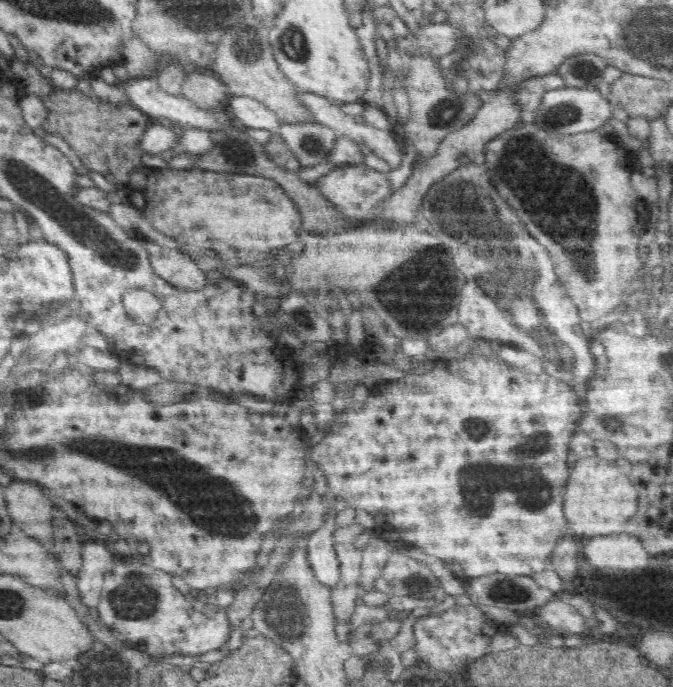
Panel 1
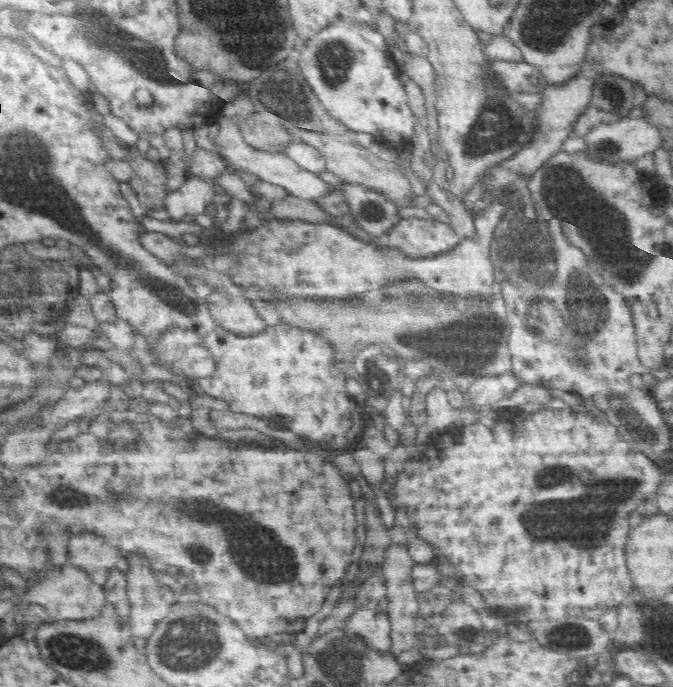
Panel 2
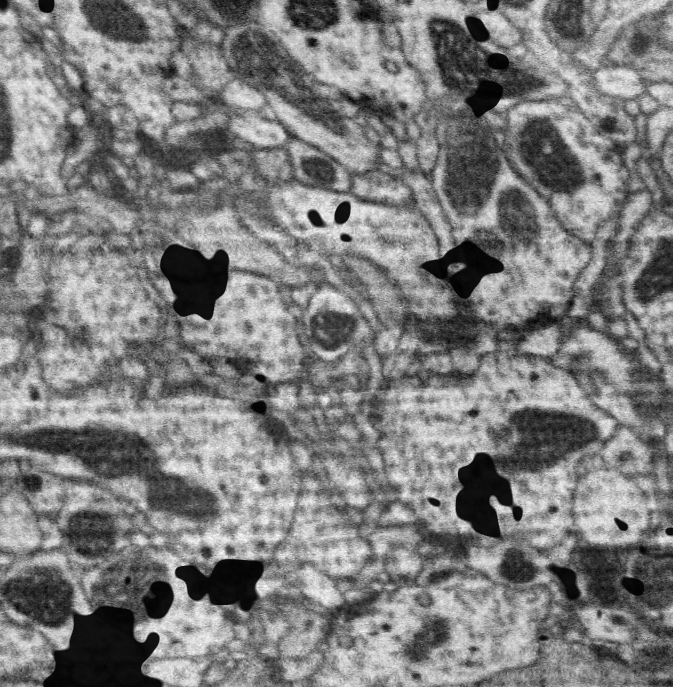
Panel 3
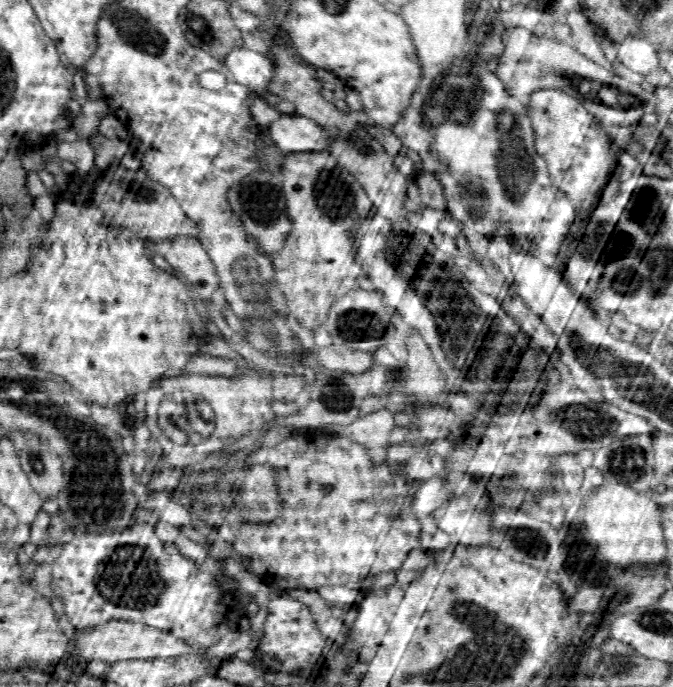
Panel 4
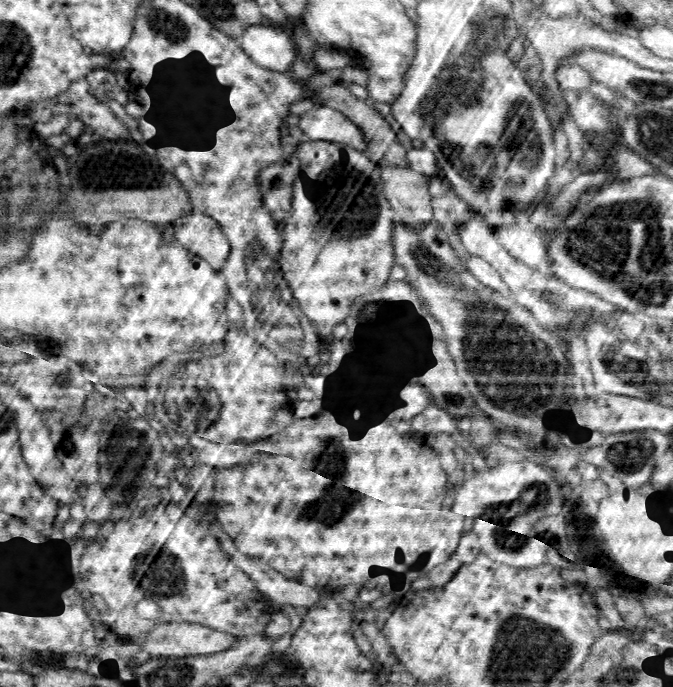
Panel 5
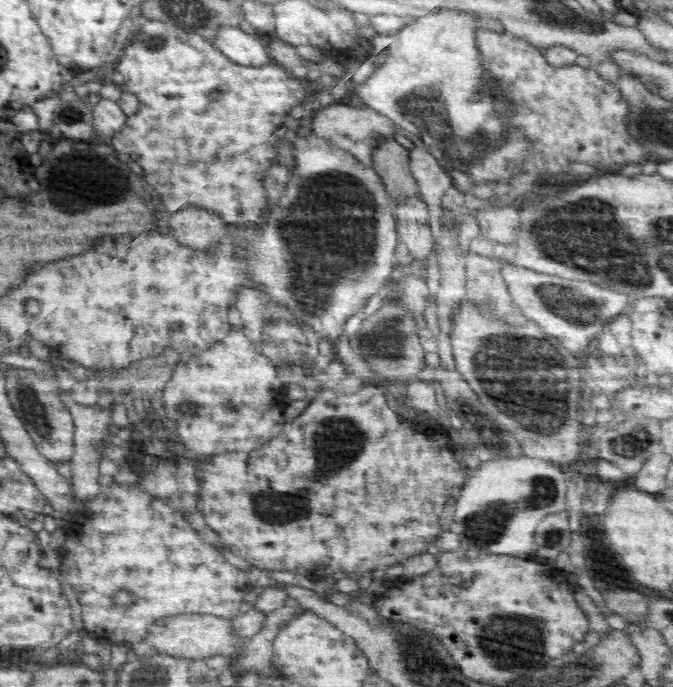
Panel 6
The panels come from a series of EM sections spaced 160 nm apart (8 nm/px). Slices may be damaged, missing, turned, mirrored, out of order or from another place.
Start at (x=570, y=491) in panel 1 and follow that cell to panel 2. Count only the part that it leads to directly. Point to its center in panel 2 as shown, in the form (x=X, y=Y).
(x=660, y=554)

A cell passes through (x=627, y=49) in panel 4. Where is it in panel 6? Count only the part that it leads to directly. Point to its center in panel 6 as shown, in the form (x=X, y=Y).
(x=659, y=33)

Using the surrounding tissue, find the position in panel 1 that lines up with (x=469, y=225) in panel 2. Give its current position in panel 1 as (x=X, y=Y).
(x=411, y=173)

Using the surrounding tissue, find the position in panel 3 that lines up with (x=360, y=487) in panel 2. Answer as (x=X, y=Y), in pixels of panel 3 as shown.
(x=302, y=435)

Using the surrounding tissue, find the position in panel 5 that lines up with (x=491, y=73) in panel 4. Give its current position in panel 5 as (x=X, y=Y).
(x=507, y=69)

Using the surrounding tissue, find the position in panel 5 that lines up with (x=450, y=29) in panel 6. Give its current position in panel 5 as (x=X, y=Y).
(x=459, y=29)

